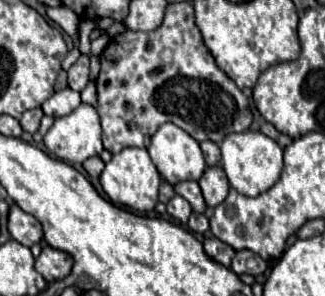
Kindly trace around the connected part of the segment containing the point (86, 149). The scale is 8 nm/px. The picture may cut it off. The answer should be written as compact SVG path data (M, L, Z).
M81 103L73 113L57 117L45 135L45 147L57 158L83 163L103 151L99 115L93 105Z

